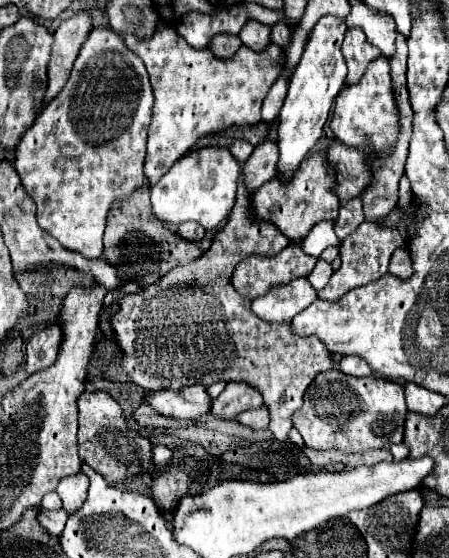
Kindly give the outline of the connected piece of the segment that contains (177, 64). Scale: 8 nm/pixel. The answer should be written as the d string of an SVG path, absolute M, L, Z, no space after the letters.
M159 17L155 35L141 39L123 33L123 43L145 63L155 95L153 119L149 125L145 177L153 187L171 165L185 155L201 137L225 131L233 125L255 125L261 121L261 103L281 75L287 57L281 47L271 45L263 55L241 49L229 59L217 59L209 49L195 49L177 35L175 25Z

